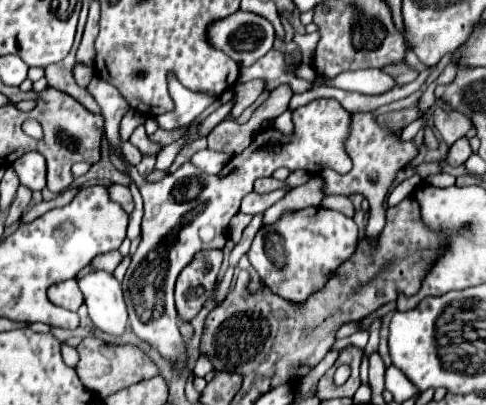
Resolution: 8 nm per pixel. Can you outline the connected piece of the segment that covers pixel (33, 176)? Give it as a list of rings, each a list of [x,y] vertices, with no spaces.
[[[35,151],[25,153],[21,159],[13,163],[13,167],[19,175],[19,181],[31,191],[41,191],[45,187],[47,167],[45,167],[45,157],[41,153],[35,153]]]

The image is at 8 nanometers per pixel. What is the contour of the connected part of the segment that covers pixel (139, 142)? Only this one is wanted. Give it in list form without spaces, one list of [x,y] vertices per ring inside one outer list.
[[[139,125],[139,127],[133,131],[133,135],[131,135],[129,141],[131,141],[141,153],[147,153],[147,155],[157,155],[157,153],[159,153],[159,147],[149,141],[143,125]]]

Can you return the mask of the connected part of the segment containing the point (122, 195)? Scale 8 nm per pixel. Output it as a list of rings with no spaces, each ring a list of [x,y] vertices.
[[[109,185],[107,187],[109,191],[109,197],[119,203],[123,207],[123,211],[131,213],[133,211],[133,199],[131,199],[131,193],[129,193],[129,187],[123,187],[123,185]]]

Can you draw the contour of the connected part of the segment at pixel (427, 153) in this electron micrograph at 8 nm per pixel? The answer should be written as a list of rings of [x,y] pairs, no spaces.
[[[419,132],[414,138],[414,143],[419,147],[419,153],[415,159],[413,159],[410,163],[410,167],[415,167],[421,163],[427,163],[435,160],[443,160],[445,159],[449,146],[442,140],[438,140],[438,148],[437,149],[426,149],[422,145],[422,132]]]

